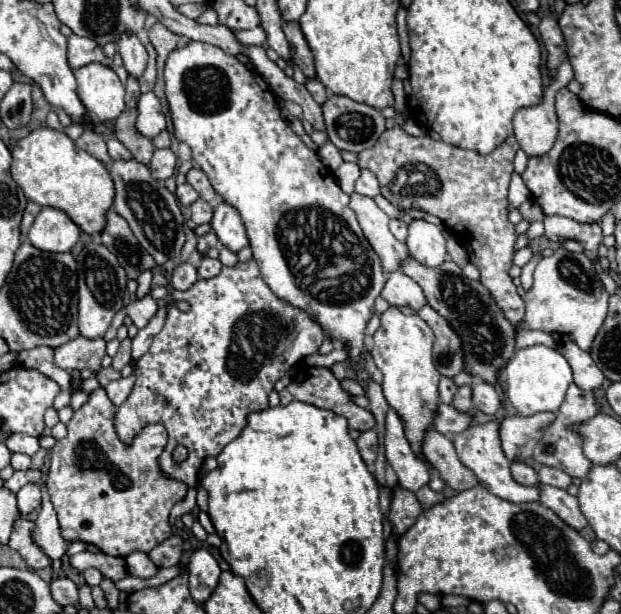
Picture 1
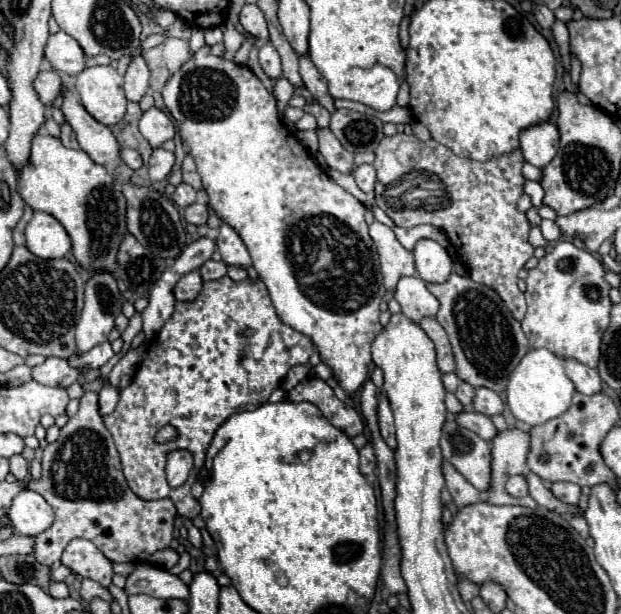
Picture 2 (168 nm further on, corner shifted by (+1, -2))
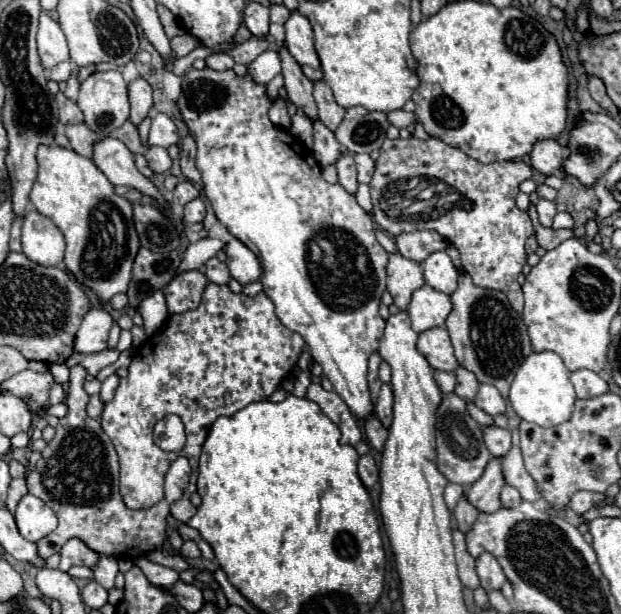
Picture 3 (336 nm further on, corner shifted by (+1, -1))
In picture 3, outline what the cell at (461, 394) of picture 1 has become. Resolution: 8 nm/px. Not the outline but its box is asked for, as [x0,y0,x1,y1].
[455,367,479,401]

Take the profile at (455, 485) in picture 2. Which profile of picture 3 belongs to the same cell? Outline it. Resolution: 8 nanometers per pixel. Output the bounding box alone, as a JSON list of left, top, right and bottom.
[453,497,479,533]

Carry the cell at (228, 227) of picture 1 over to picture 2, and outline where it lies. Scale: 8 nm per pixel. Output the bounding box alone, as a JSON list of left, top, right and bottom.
[217,222,251,268]

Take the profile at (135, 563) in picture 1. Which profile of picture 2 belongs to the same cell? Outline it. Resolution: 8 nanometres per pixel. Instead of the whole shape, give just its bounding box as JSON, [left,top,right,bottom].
[127,562,189,598]

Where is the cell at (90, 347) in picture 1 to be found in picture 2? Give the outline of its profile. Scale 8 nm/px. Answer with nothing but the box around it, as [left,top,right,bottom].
[33,356,85,388]

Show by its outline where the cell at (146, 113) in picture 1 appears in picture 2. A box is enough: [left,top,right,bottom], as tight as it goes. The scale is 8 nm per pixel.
[139,106,175,148]

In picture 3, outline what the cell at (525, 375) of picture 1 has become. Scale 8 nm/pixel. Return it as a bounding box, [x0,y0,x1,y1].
[509,351,575,427]

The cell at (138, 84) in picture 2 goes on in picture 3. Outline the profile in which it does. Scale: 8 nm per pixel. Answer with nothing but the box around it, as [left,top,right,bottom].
[129,79,153,127]

